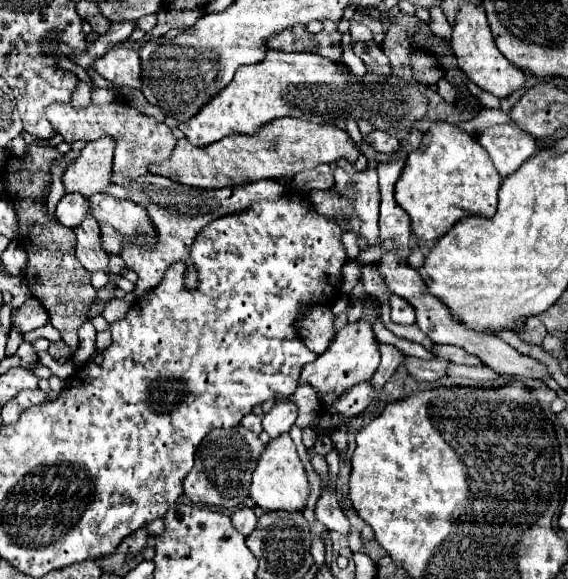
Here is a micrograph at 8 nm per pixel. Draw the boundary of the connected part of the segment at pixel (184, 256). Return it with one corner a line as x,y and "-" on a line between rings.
120,101
102,103
102,105
88,105
84,109
76,109
70,103
52,103
44,111
46,119
50,121
54,133
62,135
66,143
74,141
92,141
102,135
110,135
116,141
114,149
114,165
112,165
112,183
124,187
130,195
130,201
142,205
148,211
150,221
156,227
156,243
154,249
140,247
136,241
124,241
120,257
124,259
126,267
138,273
136,281
136,297
144,295
144,291
156,287
164,275
164,271
174,261
188,261
190,245
200,229
204,229
214,219
220,219
228,213
242,211
250,207
252,201
260,199
278,199
284,195
284,185
274,179
260,179
256,183
244,183
236,187
222,187
222,189
198,189
188,187
182,183
174,183
168,177
160,177
148,171
148,163
162,163
172,153
176,145
176,137
172,135
166,123
158,123
154,117
140,113
132,105
124,105

